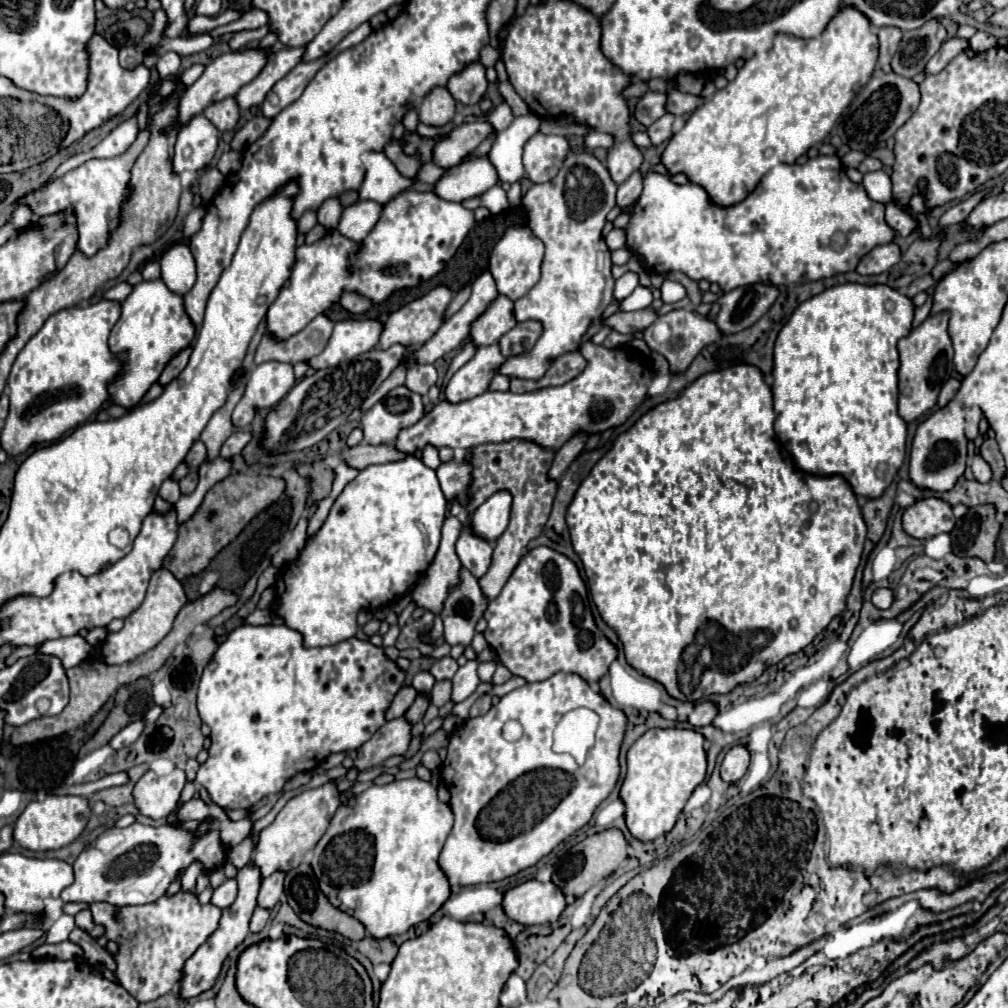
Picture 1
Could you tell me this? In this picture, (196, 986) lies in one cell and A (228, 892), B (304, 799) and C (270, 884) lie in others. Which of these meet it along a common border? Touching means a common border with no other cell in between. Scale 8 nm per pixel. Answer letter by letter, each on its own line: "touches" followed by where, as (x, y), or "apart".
A: touches (236, 894)
B: touches (258, 868)
C: touches (257, 892)

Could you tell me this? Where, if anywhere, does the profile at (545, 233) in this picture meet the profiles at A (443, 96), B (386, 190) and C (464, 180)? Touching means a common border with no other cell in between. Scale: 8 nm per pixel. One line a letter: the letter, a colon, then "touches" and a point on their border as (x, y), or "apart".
A: apart
B: apart
C: apart

